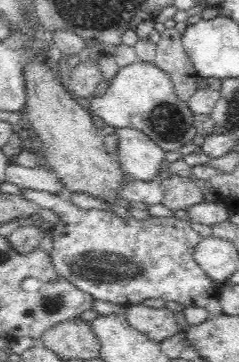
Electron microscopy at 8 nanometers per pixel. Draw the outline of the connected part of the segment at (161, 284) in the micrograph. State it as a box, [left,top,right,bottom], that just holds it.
[22,189,222,317]

